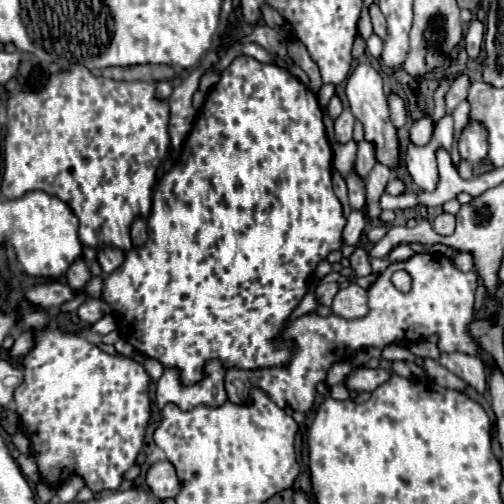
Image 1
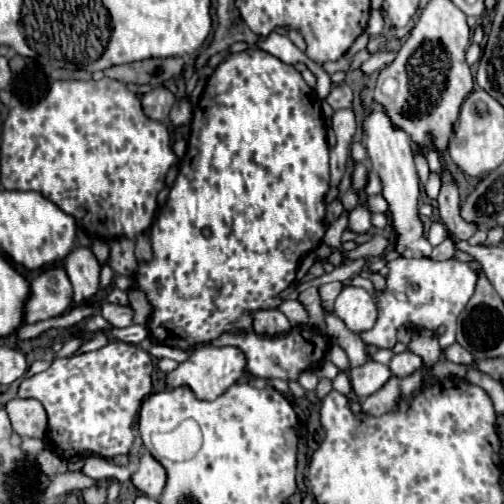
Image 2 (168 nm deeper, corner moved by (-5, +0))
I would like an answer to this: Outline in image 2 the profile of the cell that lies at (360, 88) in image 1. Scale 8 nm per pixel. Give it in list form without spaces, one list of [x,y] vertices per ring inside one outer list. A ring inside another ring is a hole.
[[[369,102],[365,106],[365,112],[367,112],[367,118],[363,124],[365,126],[365,146],[367,146],[369,160],[371,160],[371,168],[381,178],[381,186],[383,186],[381,194],[389,202],[393,230],[397,234],[395,250],[403,258],[425,258],[431,254],[433,246],[427,242],[423,234],[423,222],[419,216],[419,178],[415,172],[411,140],[405,132],[393,128],[391,120],[385,116],[379,104]]]

